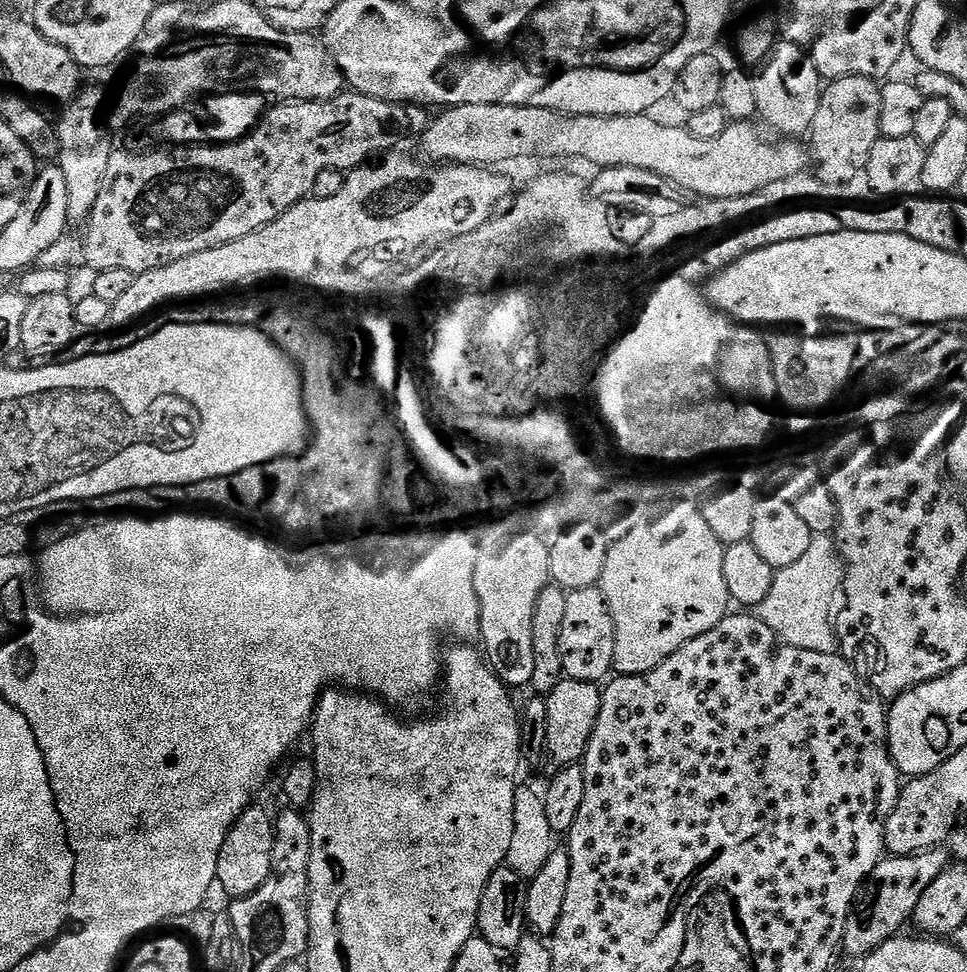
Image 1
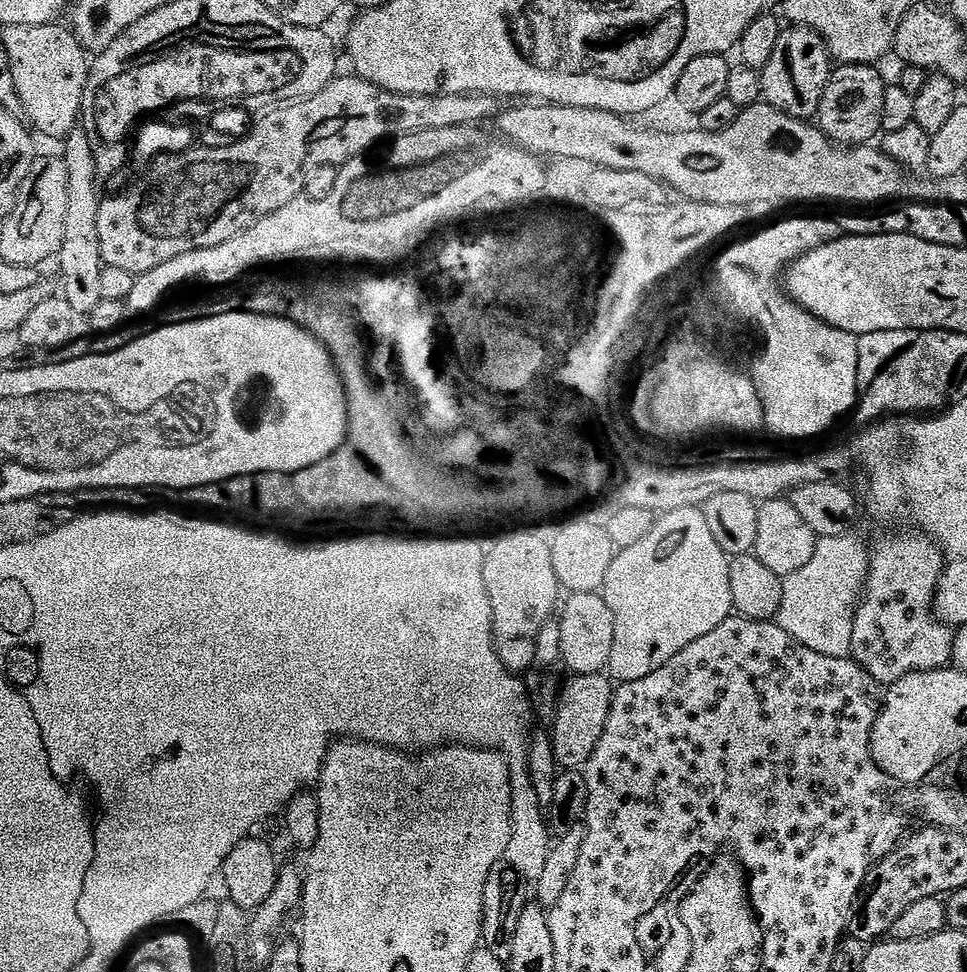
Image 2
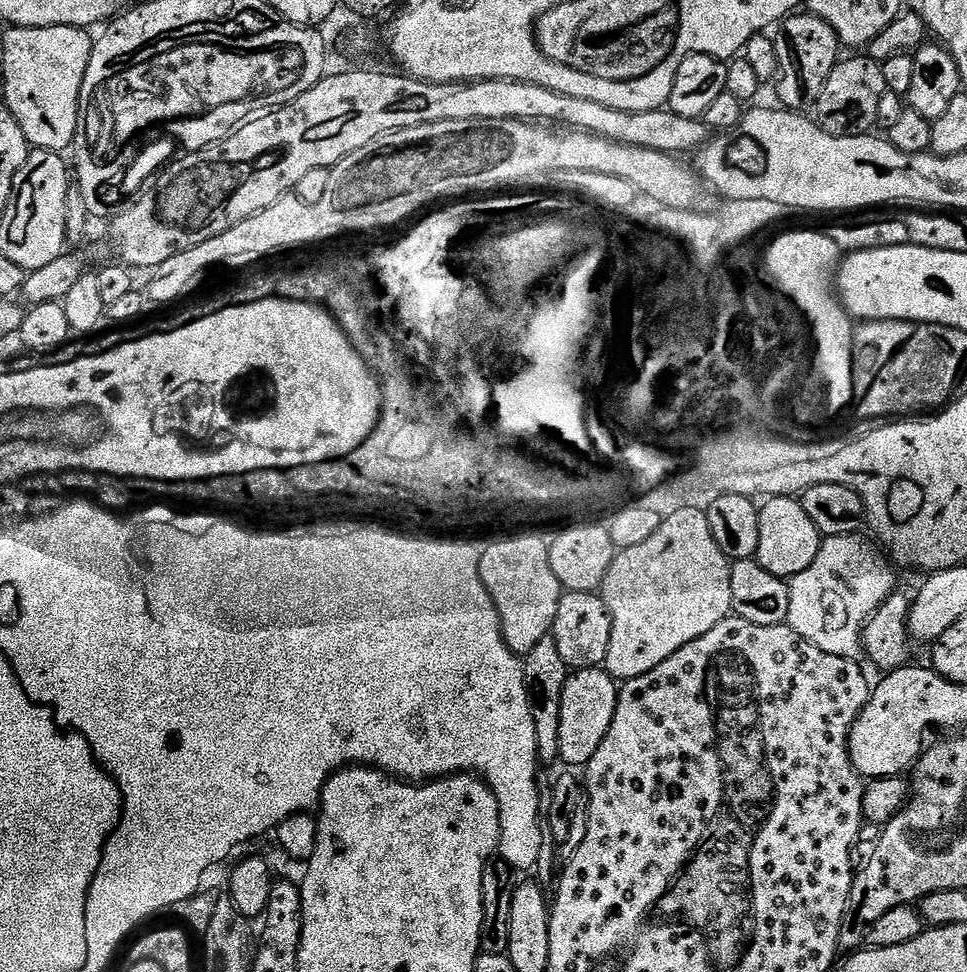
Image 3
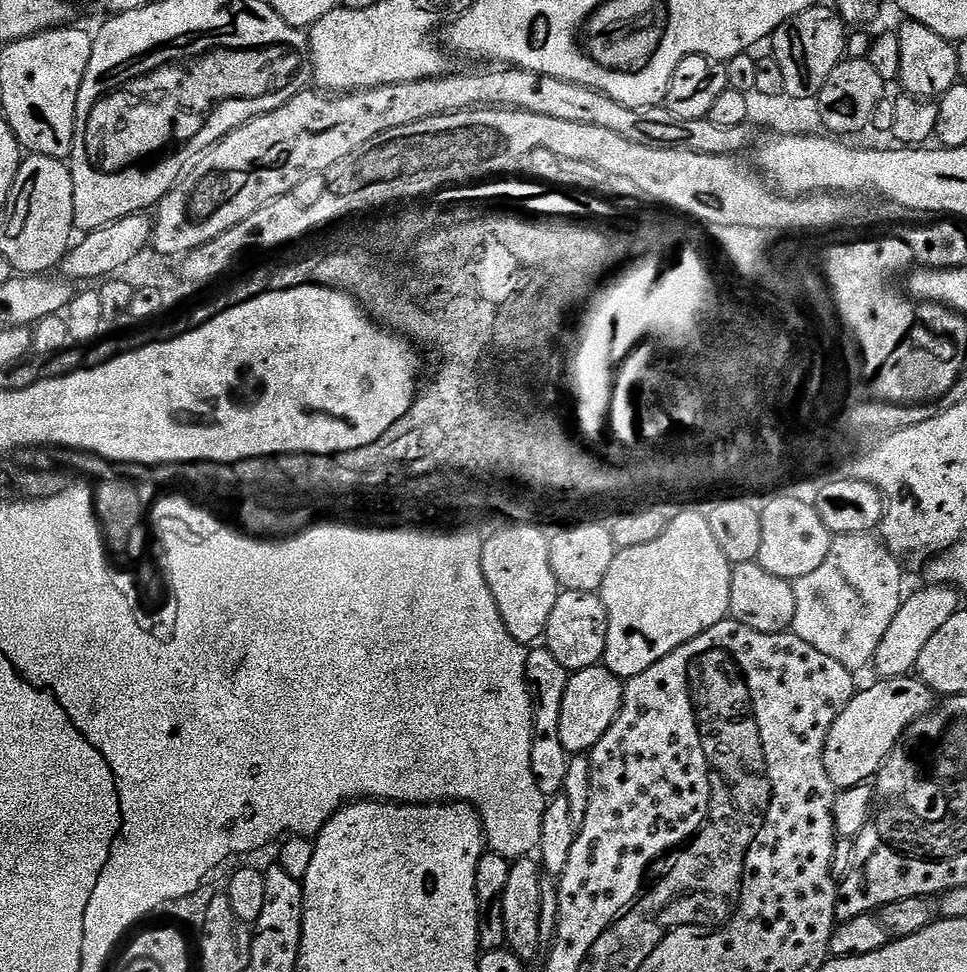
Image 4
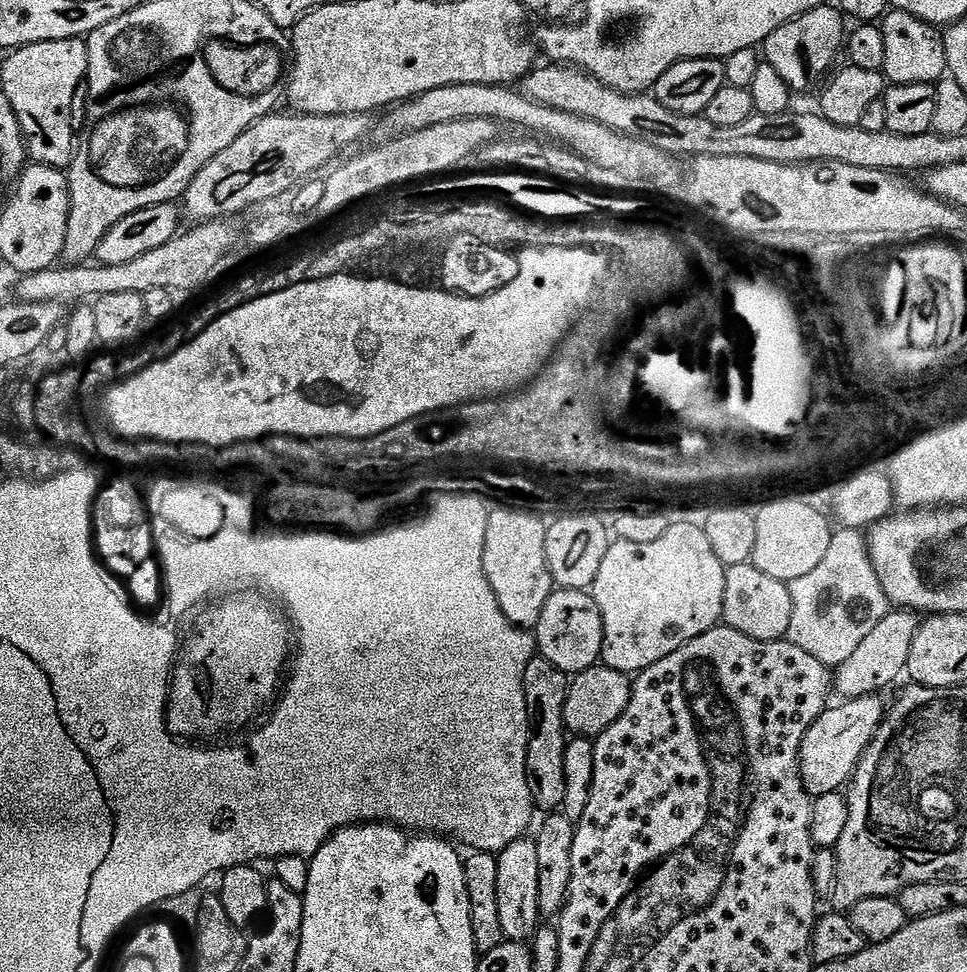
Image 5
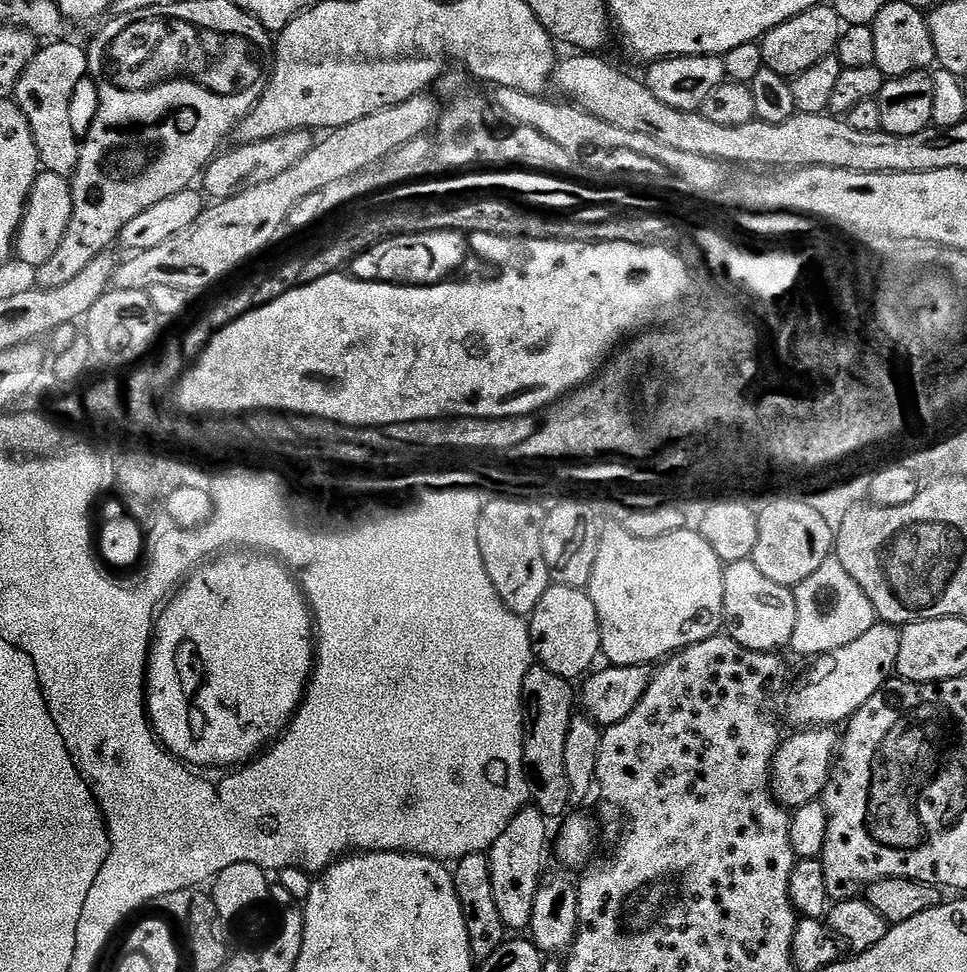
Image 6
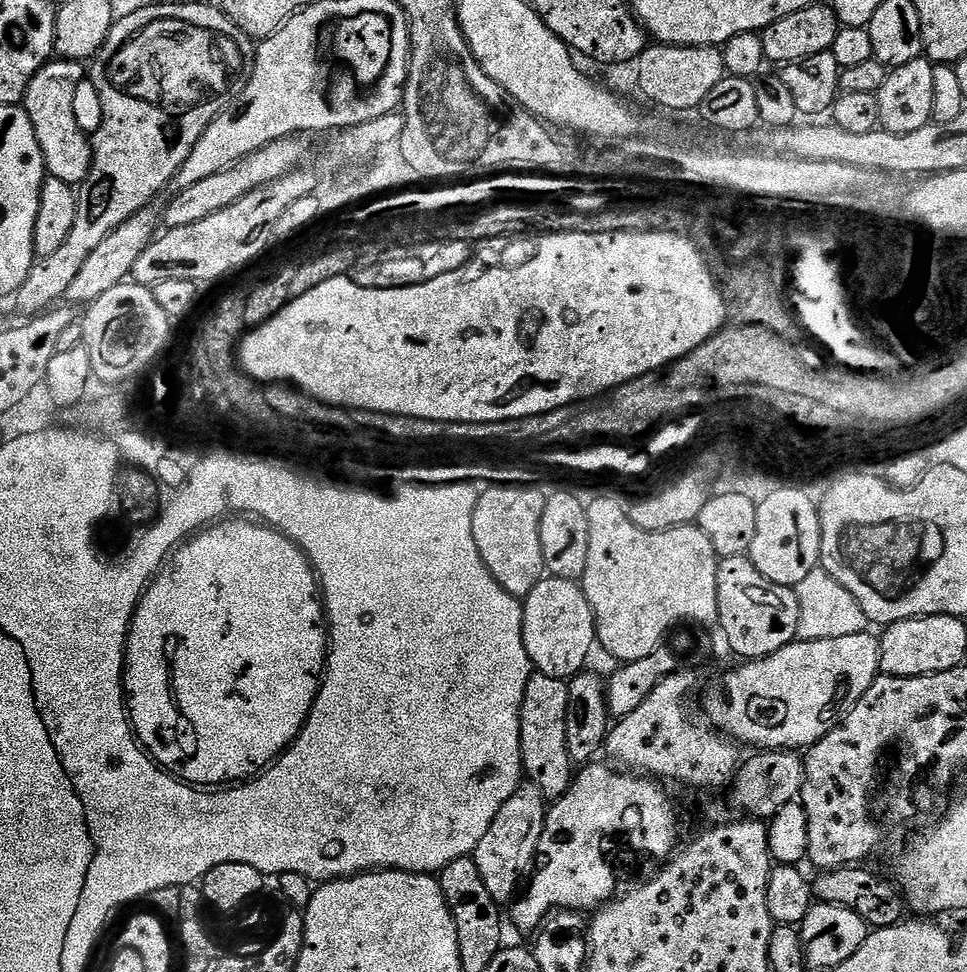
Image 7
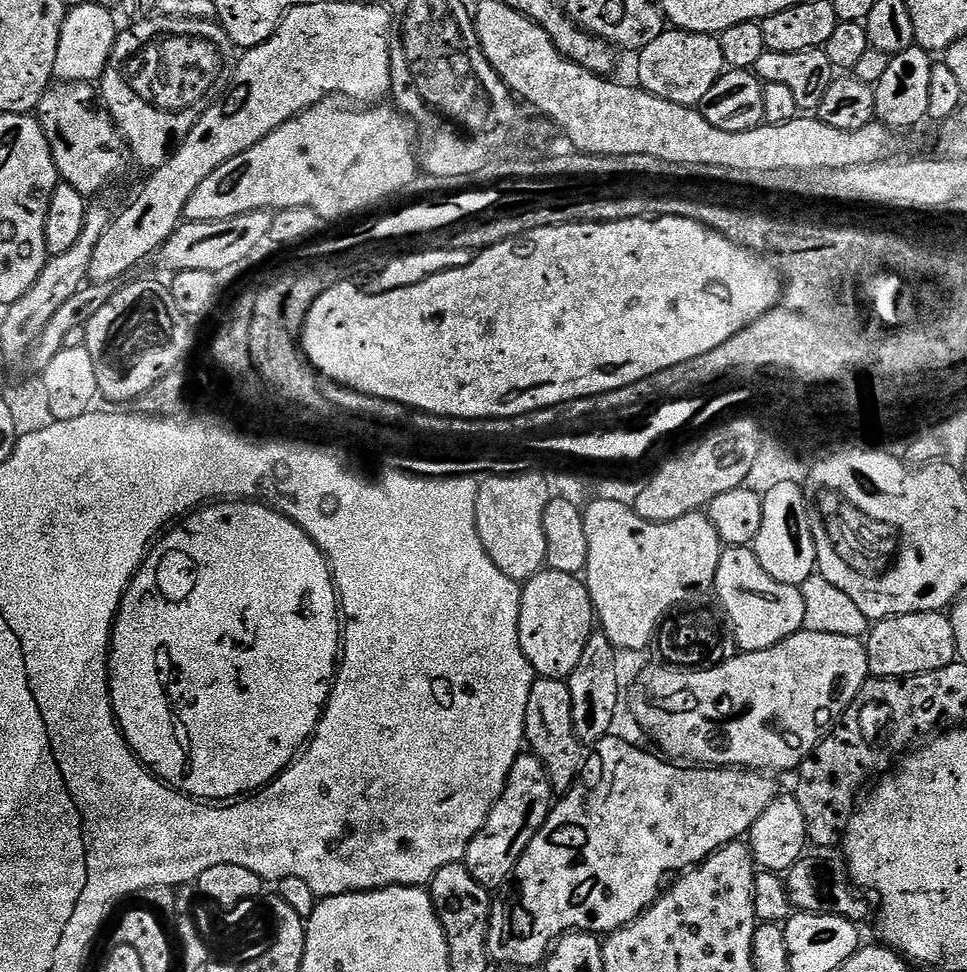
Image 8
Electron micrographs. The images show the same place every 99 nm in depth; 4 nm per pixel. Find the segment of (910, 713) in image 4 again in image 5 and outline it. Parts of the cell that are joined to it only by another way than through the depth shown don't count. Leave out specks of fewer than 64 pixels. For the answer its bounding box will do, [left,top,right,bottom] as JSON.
[800,695,886,798]

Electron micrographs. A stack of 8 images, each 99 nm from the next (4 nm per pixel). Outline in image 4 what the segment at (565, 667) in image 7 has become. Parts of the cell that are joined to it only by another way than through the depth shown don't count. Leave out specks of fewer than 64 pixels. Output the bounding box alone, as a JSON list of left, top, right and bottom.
[543,591,608,674]

